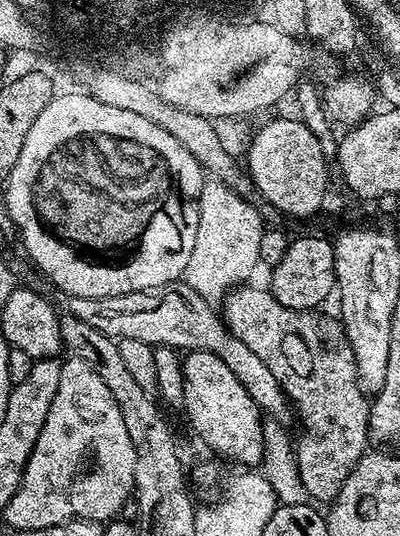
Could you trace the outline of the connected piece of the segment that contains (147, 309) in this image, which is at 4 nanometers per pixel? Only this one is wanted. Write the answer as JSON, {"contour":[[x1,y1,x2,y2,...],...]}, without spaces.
{"contour":[[183,279,106,298,64,296,62,302,64,302,63,311,67,315,87,322,89,326,94,326,94,330,102,330,102,334,107,336,120,340,138,338,138,342,177,350,201,350,222,358,222,362,226,362,226,366,234,370,234,378,238,378,238,382,246,386,246,394,254,398,254,402,265,415,282,421,289,419,288,395,280,388,280,383,274,378,274,374,270,374,266,362,262,362,262,358,258,358,258,354,254,354,254,350,250,350,246,342,238,342,238,338,229,334,225,325,218,319,213,305,208,304,198,294,198,290,184,283]]}

